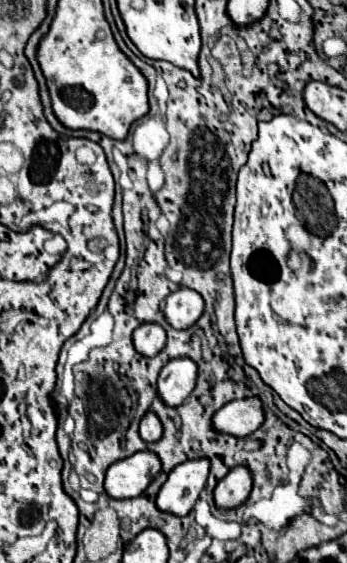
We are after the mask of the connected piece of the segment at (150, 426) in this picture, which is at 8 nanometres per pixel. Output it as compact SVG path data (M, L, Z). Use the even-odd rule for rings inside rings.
M147 413L147 415L141 419L139 433L141 433L141 439L147 441L147 443L159 441L159 439L161 439L161 433L163 433L163 427L161 427L159 417L157 417L155 413Z

